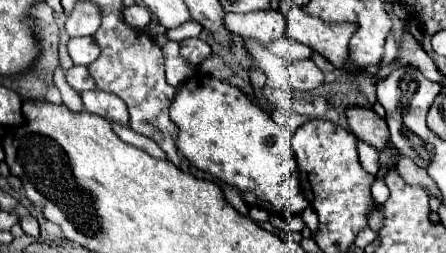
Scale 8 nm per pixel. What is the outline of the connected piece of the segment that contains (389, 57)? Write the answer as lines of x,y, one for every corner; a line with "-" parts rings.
390,32
386,44
384,47
384,54
381,62
381,66
386,66
389,64
397,55
398,52
398,41
394,34

